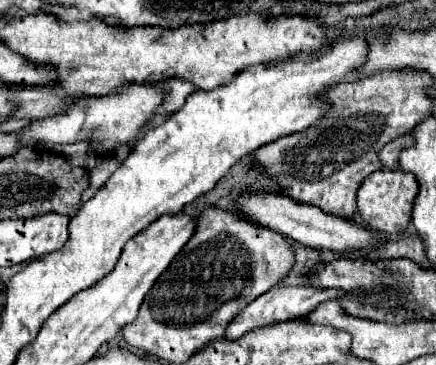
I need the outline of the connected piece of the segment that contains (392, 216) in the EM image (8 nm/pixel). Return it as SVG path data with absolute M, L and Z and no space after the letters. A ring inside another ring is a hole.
M376 170L358 188L358 214L368 226L372 226L372 230L398 234L408 226L412 218L410 214L416 194L418 194L418 182L416 178L412 178L412 174L400 170Z

